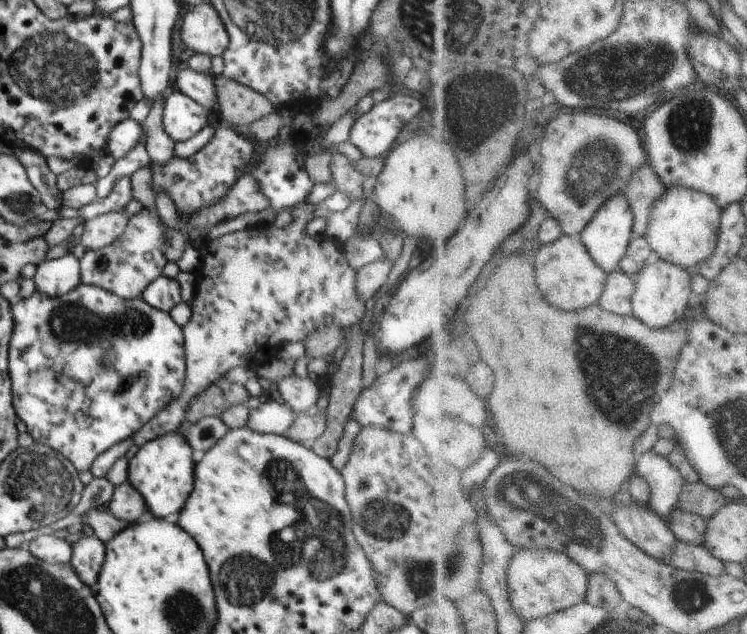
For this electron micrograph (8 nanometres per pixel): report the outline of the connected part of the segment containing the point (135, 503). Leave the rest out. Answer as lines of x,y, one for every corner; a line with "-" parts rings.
128,480
115,487
108,508
118,520
127,522
128,525
135,523
148,510
142,495

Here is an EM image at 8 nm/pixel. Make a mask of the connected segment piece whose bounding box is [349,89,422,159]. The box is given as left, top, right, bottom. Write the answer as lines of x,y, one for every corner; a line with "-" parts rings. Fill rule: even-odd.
398,89
354,121
354,125
350,129
349,140
362,152
364,158
375,159
395,145
394,140
402,127
410,124
421,108
422,101
417,94
410,94

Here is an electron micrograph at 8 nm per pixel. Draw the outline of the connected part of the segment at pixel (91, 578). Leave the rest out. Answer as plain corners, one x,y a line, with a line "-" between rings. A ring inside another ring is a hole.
84,536
72,544
73,555
70,564
81,581
97,592
98,577
105,559
105,543
96,536

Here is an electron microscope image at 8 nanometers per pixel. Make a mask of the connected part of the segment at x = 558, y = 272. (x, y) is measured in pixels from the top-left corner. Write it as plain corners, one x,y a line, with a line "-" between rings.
566,235
556,244
540,245
535,255
537,281
550,304
568,312
600,304
609,287
610,274
593,259
593,254
581,238

